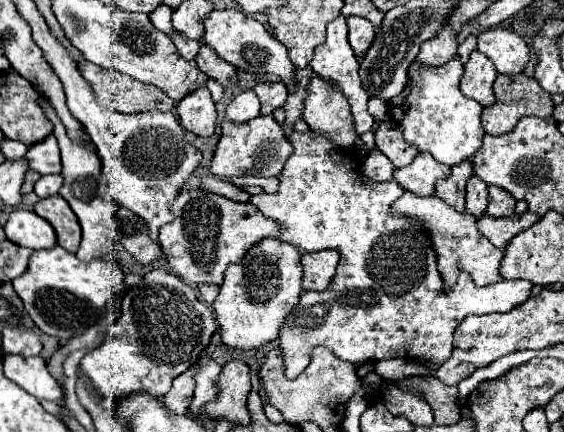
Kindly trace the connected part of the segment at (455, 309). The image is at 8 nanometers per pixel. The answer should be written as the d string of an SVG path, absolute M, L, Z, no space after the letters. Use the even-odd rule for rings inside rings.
M312 129L306 131L306 133L292 131L292 133L288 135L288 141L292 143L294 151L292 151L292 155L288 157L288 161L284 163L284 169L282 169L282 173L280 173L280 187L278 187L278 179L276 179L276 177L232 177L232 179L230 179L230 181L232 181L234 185L238 185L238 187L260 185L266 193L274 193L274 195L254 195L254 197L250 199L250 203L256 205L266 217L270 217L270 219L274 219L274 221L278 221L278 223L282 225L282 227L280 227L280 239L288 241L290 245L294 245L294 247L298 247L298 249L305 252L336 249L336 251L340 253L340 263L338 263L336 275L334 275L332 281L330 281L330 287L328 287L326 291L304 291L302 297L300 297L298 307L286 317L286 325L282 327L282 333L280 333L278 343L280 343L280 347L284 349L284 357L286 357L284 363L286 363L286 375L288 375L288 377L298 377L298 375L304 371L304 367L310 363L308 357L310 357L310 349L312 349L314 345L324 345L324 347L328 347L336 357L340 357L340 359L344 359L344 361L352 364L371 361L371 359L380 361L395 357L404 357L404 359L406 359L406 357L412 357L412 359L424 357L424 359L442 363L442 361L446 361L446 359L450 357L450 353L452 353L452 335L454 335L454 329L460 325L460 321L466 317L466 313L504 313L504 311L510 311L510 309L518 307L518 305L526 302L530 297L533 285L529 281L505 279L500 281L500 283L476 287L474 281L472 281L472 277L470 277L466 271L460 271L458 281L456 281L454 287L444 289L442 277L440 277L440 271L438 271L438 263L436 263L436 251L434 251L434 247L432 247L432 241L430 241L430 237L428 237L428 233L426 233L422 221L416 221L416 219L404 217L404 215L394 215L394 213L390 211L390 205L404 193L404 189L402 189L400 185L396 185L394 181L376 183L376 181L368 179L358 167L352 167L352 159L354 159L354 157L352 157L348 151L338 149L330 139L322 137L322 133L316 133L316 131L312 131ZM334 151L340 151L340 153L344 155L344 159L342 159L340 163L332 161L330 155L332 155Z

